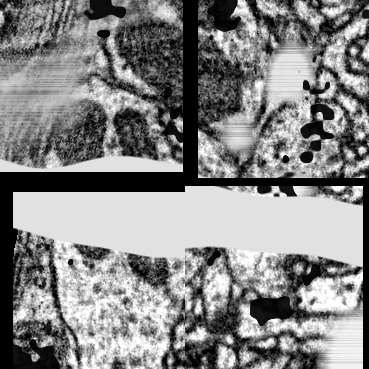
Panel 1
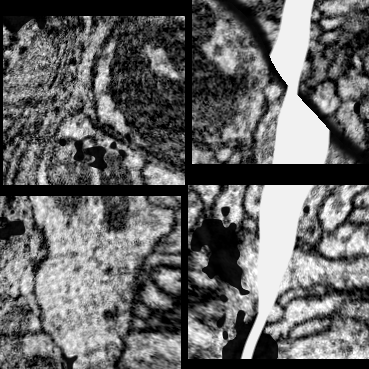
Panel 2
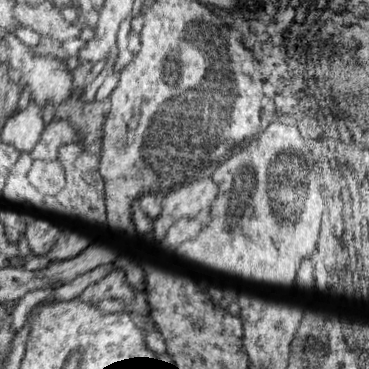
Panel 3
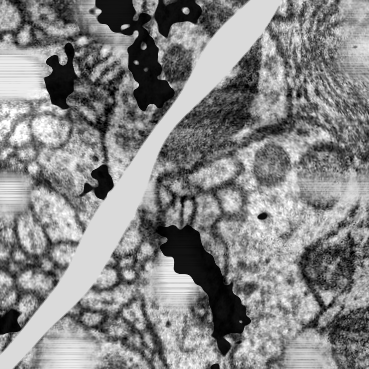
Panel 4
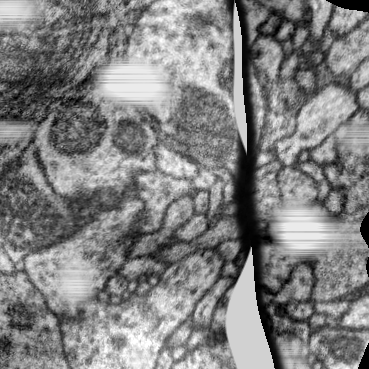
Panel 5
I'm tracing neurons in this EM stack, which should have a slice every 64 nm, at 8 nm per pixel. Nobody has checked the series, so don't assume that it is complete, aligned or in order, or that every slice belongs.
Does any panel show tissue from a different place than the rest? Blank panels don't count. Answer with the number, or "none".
none

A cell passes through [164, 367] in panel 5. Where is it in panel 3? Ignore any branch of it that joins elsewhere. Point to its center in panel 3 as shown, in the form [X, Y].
[154, 342]

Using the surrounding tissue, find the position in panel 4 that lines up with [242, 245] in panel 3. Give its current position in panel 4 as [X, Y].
[262, 225]

